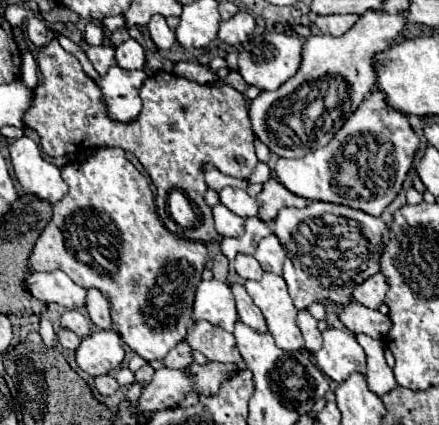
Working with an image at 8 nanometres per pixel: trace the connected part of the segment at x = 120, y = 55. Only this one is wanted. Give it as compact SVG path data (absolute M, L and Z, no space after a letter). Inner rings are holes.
M128 39L116 47L116 61L122 69L144 69L144 49L136 39Z

